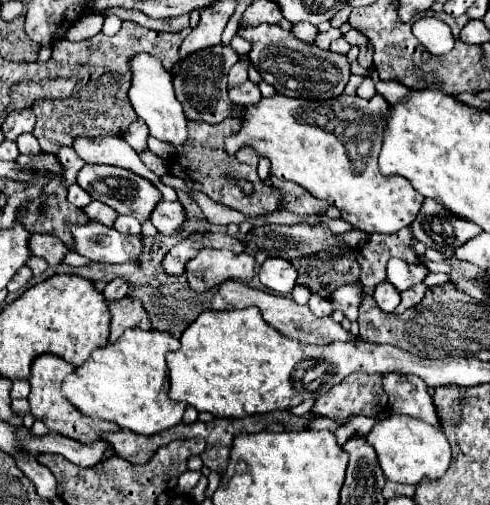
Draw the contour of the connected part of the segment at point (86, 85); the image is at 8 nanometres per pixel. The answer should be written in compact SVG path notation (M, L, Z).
M131 20L123 22L123 28L115 36L97 34L83 42L67 42L57 40L53 44L53 60L57 62L59 74L79 74L83 80L77 82L71 96L61 100L53 98L41 98L35 100L33 112L37 116L37 124L33 134L37 136L43 152L57 154L59 146L71 146L71 142L77 136L121 136L129 128L133 120L137 120L135 110L131 108L131 102L127 100L127 90L131 86L131 70L129 60L131 56L137 56L139 52L147 52L163 62L165 70L171 70L177 60L177 50L183 42L183 36L187 30L181 32L153 32L147 30Z

